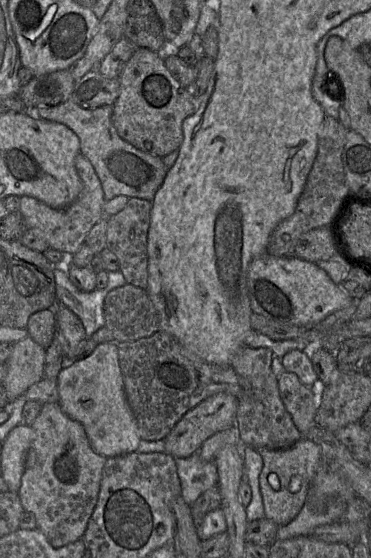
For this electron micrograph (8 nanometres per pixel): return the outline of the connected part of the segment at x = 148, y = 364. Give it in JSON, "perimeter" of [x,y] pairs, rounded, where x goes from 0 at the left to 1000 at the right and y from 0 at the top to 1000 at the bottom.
{"perimeter":[[[429,591],[410,602],[364,611],[315,615],[323,659],[334,679],[340,715],[367,747],[372,776],[383,789],[442,787],[472,760],[539,720],[593,703],[652,713],[666,694],[658,681],[623,654],[571,652],[501,625],[466,600]]]}

